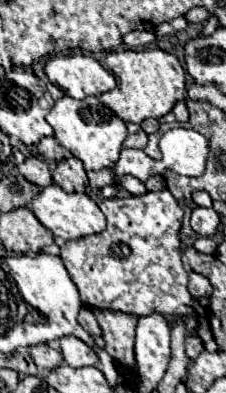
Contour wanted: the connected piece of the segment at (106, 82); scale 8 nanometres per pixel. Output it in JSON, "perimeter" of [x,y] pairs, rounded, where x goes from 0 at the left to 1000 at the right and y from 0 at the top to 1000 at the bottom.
{"perimeter":[[[394,137],[235,142],[199,163],[208,198],[314,249],[447,244],[509,224],[509,193]]]}

